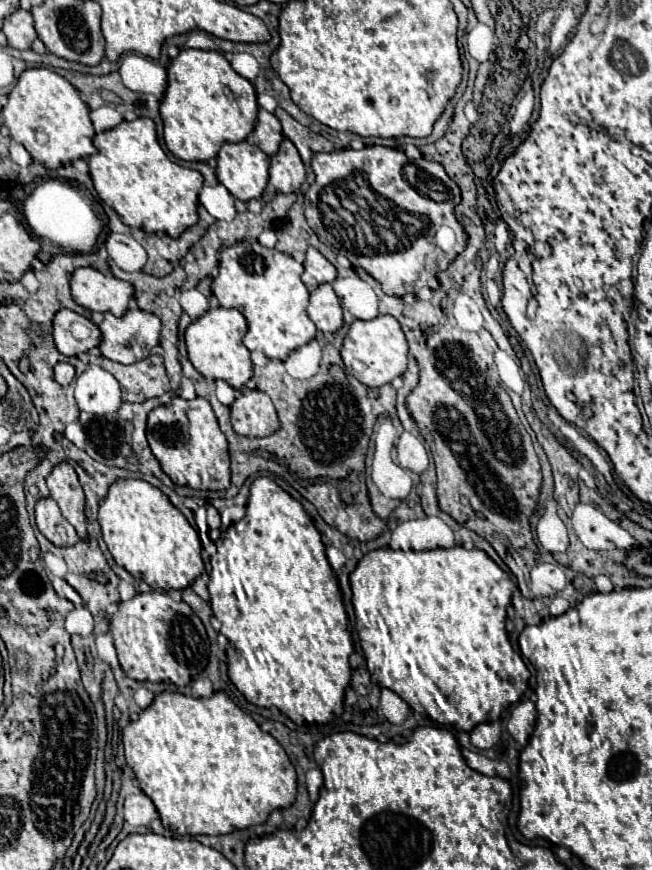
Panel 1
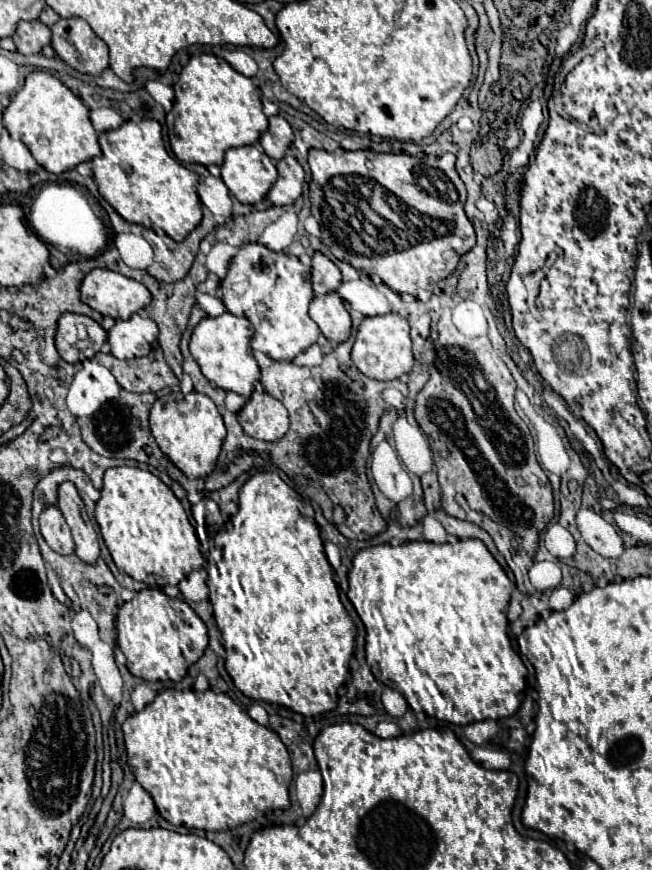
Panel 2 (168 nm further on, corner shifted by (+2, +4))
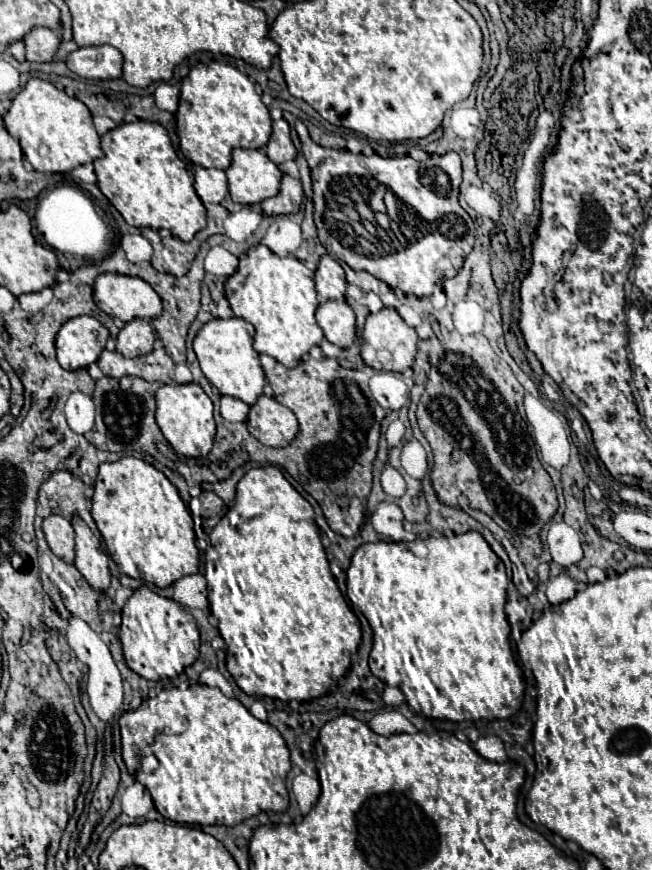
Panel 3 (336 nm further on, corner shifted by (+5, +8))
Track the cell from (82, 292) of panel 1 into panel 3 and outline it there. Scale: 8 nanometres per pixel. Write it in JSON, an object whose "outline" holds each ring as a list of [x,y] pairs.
{"outline":[[[118,273],[98,275],[98,279],[94,283],[94,301],[104,313],[108,313],[110,317],[118,317],[122,321],[132,321],[136,317],[156,319],[162,315],[160,295],[140,277],[126,277],[126,275],[118,275]]]}

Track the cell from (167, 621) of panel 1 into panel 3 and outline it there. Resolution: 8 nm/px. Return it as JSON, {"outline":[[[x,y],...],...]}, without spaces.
{"outline":[[[146,585],[136,589],[122,607],[120,641],[128,667],[150,681],[180,675],[198,659],[200,647],[200,635],[194,617],[182,609],[180,603],[156,595]]]}

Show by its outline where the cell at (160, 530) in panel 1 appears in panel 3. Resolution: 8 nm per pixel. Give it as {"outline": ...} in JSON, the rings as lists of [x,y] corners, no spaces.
{"outline":[[[122,457],[114,463],[102,463],[100,465],[100,473],[98,473],[98,479],[94,483],[94,495],[92,495],[92,519],[96,521],[98,525],[98,531],[102,533],[104,537],[104,543],[106,543],[106,549],[112,557],[112,561],[120,567],[122,573],[126,573],[128,577],[134,577],[134,579],[142,579],[146,583],[152,583],[156,587],[170,587],[174,581],[178,581],[180,577],[184,575],[194,575],[194,573],[199,572],[199,555],[201,552],[199,549],[196,549],[196,536],[194,532],[194,522],[188,507],[184,505],[184,501],[180,499],[178,495],[178,489],[166,479],[166,475],[162,471],[158,471],[154,465],[150,465],[148,461],[144,459],[138,459],[138,457]]]}

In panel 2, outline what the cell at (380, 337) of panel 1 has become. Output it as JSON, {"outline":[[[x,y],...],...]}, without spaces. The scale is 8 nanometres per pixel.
{"outline":[[[399,313],[365,317],[363,323],[359,325],[359,331],[351,349],[351,359],[363,375],[375,381],[391,381],[409,373],[413,367],[409,323]]]}

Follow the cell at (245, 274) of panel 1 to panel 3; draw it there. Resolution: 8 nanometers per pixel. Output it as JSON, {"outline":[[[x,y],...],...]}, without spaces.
{"outline":[[[266,245],[248,249],[240,255],[238,271],[226,281],[226,299],[236,317],[254,325],[254,349],[286,367],[296,367],[324,339],[314,319],[320,305],[314,289],[314,271],[306,269],[294,255],[278,257]]]}

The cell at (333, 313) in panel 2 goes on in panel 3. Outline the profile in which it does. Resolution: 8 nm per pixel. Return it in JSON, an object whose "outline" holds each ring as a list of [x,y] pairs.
{"outline":[[[324,301],[316,311],[316,321],[324,337],[340,349],[348,349],[354,343],[356,319],[346,301]]]}

